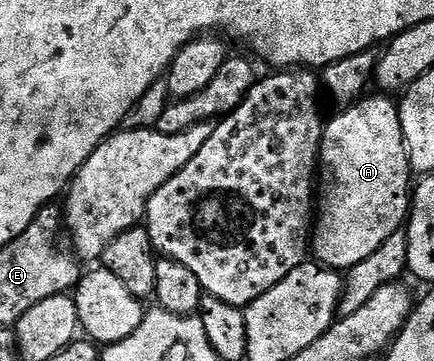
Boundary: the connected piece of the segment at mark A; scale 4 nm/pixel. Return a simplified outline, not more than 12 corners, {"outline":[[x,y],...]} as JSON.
{"outline":[[371,95],[321,142],[311,255],[344,273],[406,226],[401,112]]}

